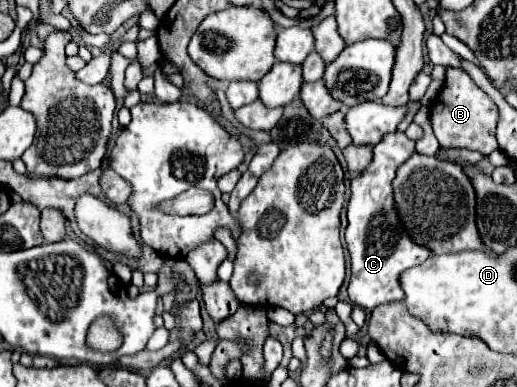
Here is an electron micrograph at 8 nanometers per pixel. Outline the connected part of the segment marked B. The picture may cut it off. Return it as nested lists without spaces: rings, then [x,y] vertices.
[[[447,68],[445,84],[439,90],[437,98],[431,104],[433,116],[433,132],[443,148],[469,148],[483,154],[489,154],[497,150],[495,140],[495,124],[497,124],[497,106],[491,102],[491,98],[475,86],[475,82],[459,68]]]

